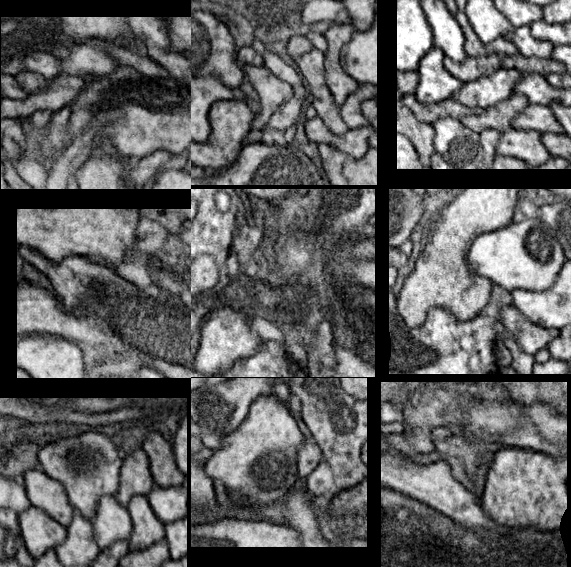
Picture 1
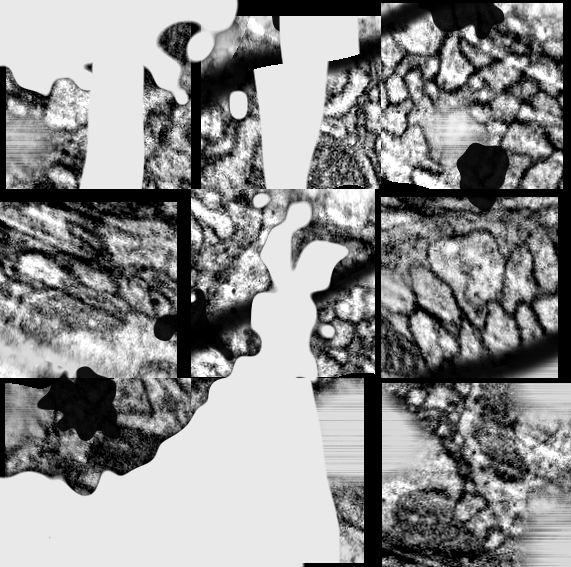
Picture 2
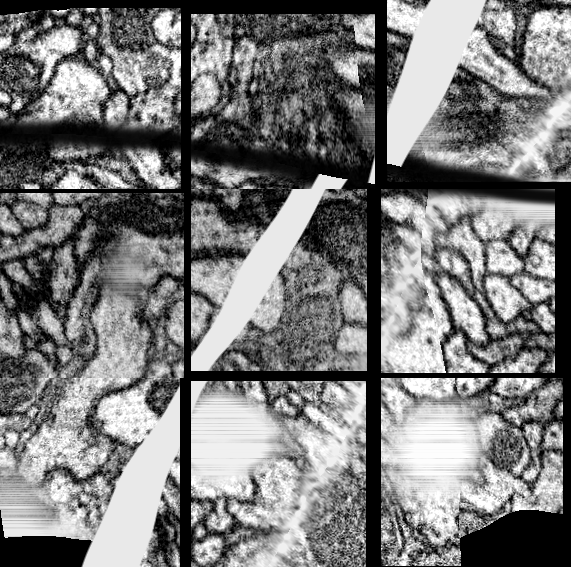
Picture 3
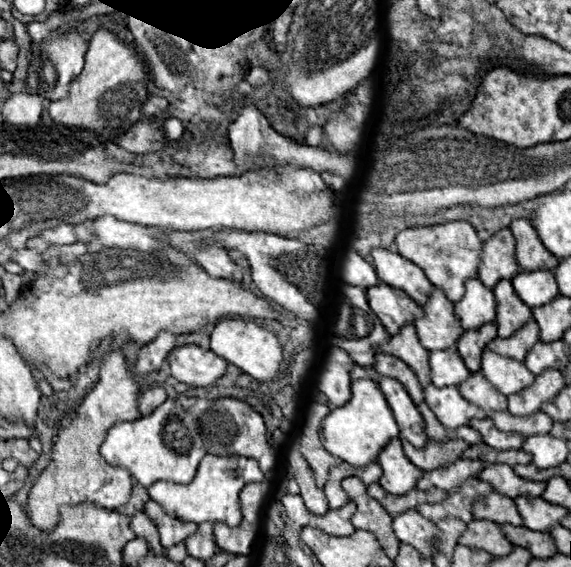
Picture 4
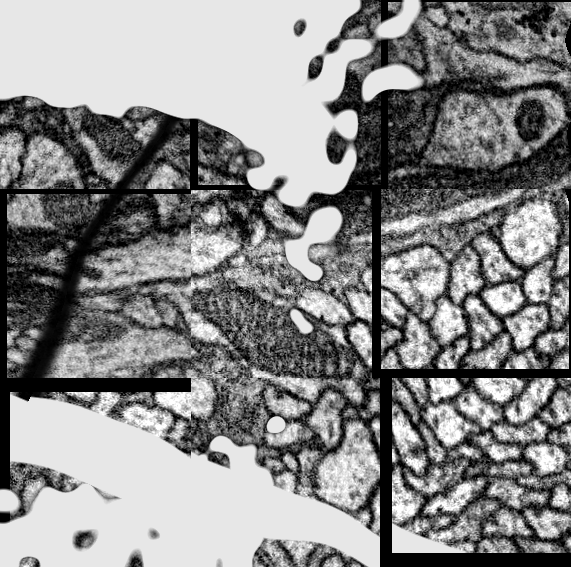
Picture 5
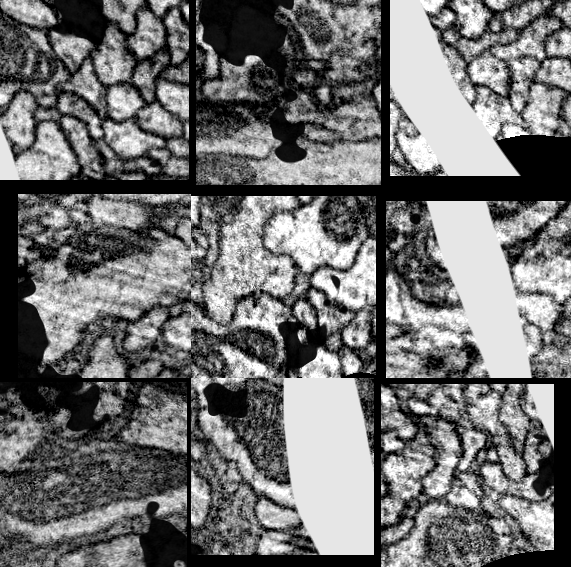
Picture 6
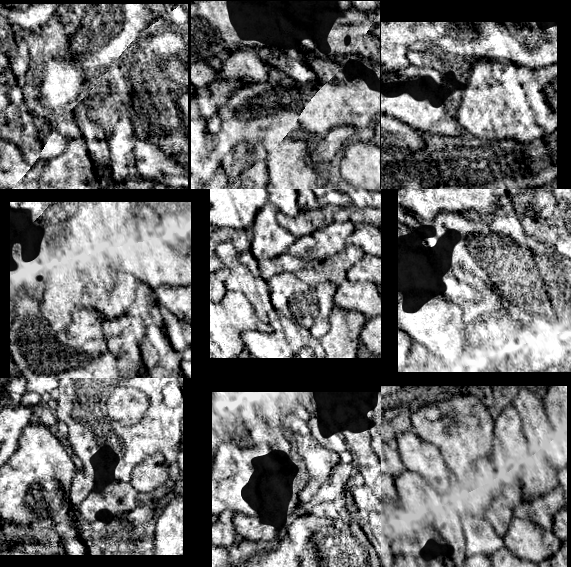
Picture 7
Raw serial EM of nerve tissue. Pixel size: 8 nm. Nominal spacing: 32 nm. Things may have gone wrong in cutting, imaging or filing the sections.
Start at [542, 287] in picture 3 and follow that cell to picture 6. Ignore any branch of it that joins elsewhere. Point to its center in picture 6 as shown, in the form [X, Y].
[153, 120]

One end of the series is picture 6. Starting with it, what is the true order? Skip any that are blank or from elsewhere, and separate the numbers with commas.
6, 4, 5, 2, 7, 1, 3

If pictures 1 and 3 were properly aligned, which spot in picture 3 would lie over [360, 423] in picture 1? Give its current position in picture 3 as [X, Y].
[174, 73]

